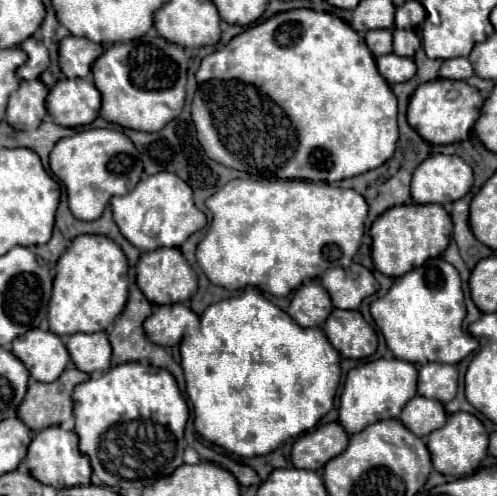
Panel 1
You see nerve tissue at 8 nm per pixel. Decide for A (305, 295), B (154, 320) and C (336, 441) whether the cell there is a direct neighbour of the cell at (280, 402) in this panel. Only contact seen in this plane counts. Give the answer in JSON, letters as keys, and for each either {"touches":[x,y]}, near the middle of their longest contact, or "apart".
{"A":{"touches":[300,324]},"B":{"touches":[188,332]},"C":{"touches":[304,432]}}

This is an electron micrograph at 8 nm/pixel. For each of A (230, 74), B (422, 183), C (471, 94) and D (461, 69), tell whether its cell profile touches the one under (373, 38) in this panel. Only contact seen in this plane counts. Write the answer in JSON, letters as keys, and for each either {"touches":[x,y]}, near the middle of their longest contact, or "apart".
{"A":{"touches":[367,47]},"B":"apart","C":"apart","D":"apart"}

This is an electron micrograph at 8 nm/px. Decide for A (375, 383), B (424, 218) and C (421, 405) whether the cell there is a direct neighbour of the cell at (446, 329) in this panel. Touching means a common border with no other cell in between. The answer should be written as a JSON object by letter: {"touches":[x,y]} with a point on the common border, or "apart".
{"A":{"touches":[404,360]},"B":{"touches":[417,267]},"C":"apart"}

